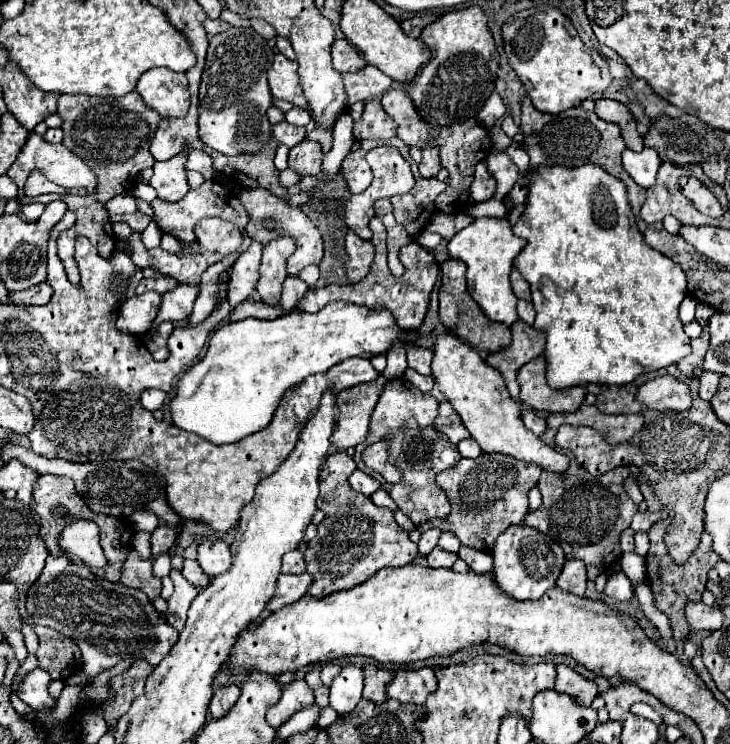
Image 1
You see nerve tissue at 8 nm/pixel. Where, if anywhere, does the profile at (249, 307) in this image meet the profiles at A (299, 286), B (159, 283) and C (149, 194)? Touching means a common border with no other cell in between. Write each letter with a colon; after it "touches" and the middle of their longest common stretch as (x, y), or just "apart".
A: touches (282, 308)
B: apart
C: apart

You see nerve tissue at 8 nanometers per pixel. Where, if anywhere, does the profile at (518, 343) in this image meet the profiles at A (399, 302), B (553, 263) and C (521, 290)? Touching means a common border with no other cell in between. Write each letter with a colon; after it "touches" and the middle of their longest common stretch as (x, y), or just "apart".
A: apart
B: touches (544, 336)
C: apart

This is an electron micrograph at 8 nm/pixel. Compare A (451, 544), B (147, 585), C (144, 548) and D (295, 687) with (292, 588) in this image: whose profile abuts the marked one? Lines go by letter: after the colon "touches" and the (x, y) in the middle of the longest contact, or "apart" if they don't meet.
A: apart
B: apart
C: apart
D: apart

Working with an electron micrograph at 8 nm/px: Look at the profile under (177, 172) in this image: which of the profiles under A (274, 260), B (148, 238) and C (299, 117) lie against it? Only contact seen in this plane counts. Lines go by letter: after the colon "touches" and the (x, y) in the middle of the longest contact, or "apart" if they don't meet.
A: apart
B: apart
C: apart

